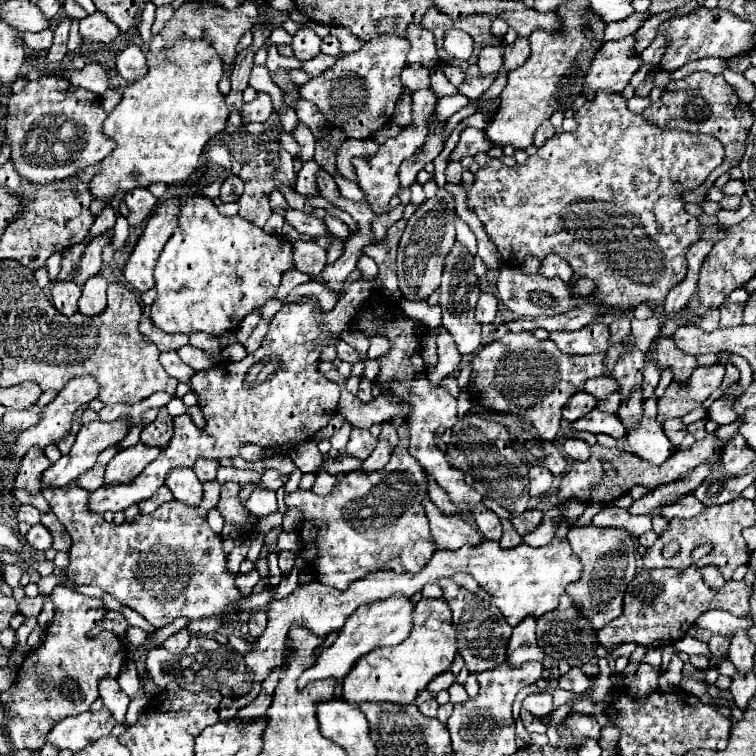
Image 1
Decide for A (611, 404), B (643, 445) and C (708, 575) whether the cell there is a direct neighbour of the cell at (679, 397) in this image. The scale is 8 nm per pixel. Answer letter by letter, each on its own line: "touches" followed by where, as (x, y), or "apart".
A: apart
B: touches (656, 413)
C: apart

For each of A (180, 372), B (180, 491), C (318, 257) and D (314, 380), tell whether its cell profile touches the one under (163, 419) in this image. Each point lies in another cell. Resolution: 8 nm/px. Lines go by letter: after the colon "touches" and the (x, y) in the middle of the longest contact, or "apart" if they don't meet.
A: apart
B: apart
C: apart
D: touches (168, 443)

